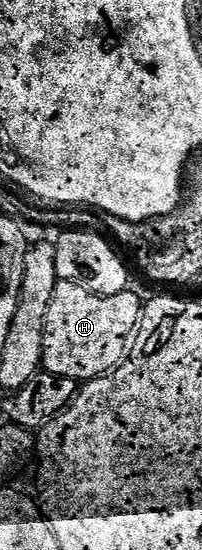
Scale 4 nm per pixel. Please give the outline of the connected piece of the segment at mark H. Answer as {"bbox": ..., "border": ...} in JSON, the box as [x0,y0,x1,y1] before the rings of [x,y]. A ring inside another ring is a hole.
{"bbox":[42,280,143,382],"border":[[[59,280],[44,322],[42,368],[53,376],[72,378],[76,382],[95,380],[113,372],[127,359],[132,337],[142,322],[143,307],[143,297],[138,297],[134,290],[101,296],[84,290],[76,282]]]}

